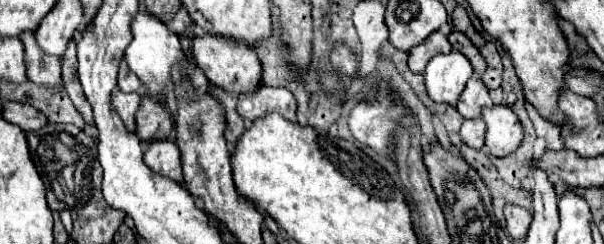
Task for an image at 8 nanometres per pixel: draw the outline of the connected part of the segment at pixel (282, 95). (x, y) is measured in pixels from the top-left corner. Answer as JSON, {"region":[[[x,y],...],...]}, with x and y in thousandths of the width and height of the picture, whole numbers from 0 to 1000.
{"region":[[[429,352],[422,377],[409,377],[409,385],[396,393],[392,459],[409,492],[422,492],[429,475],[439,475],[442,459],[462,459],[475,492],[492,500],[492,484],[488,484],[492,410],[469,352],[462,352],[462,361]]]}

